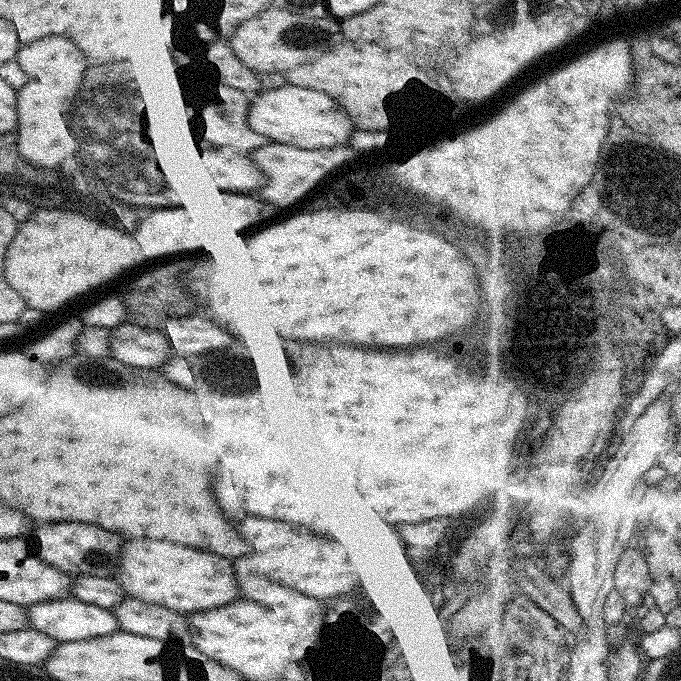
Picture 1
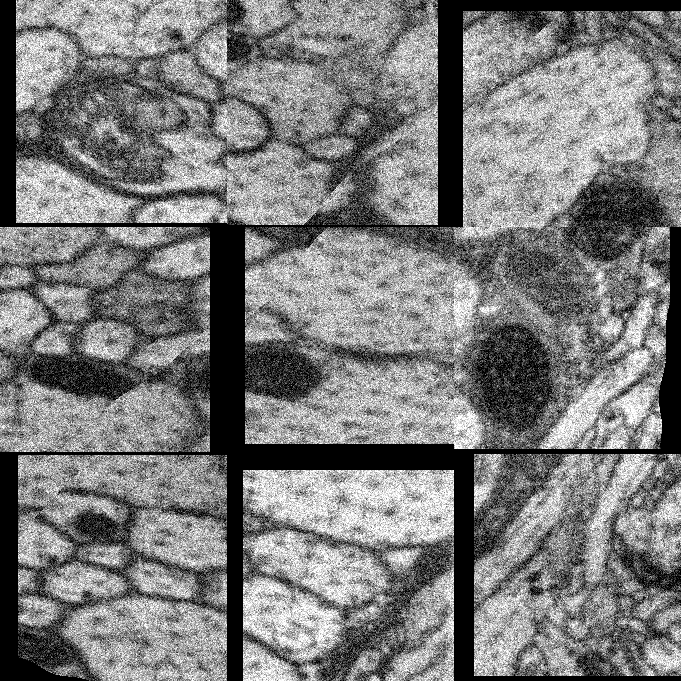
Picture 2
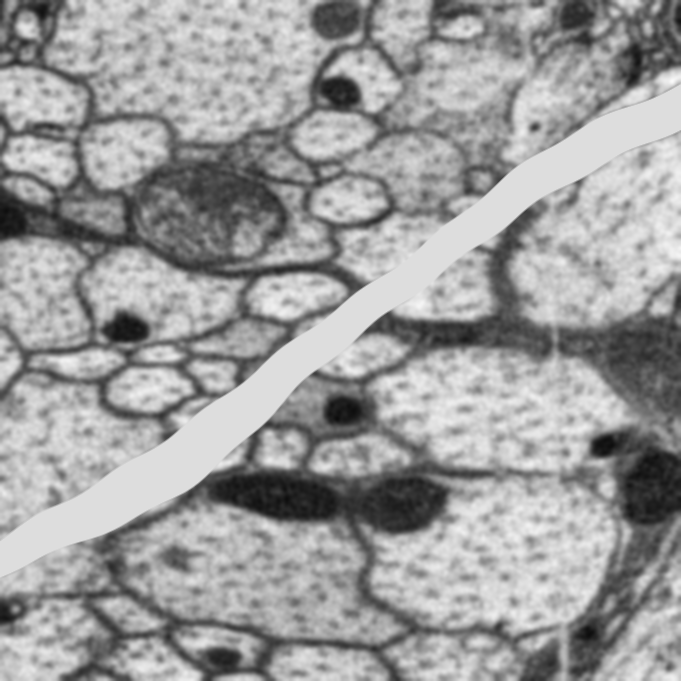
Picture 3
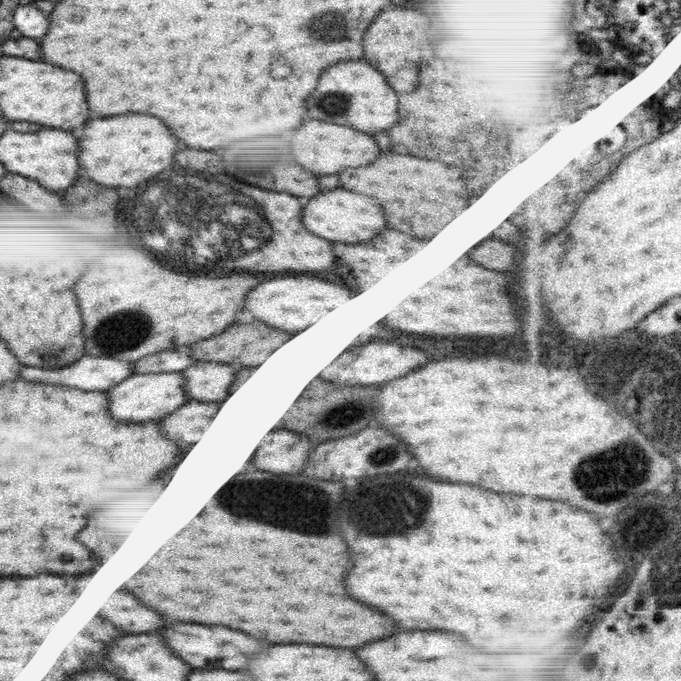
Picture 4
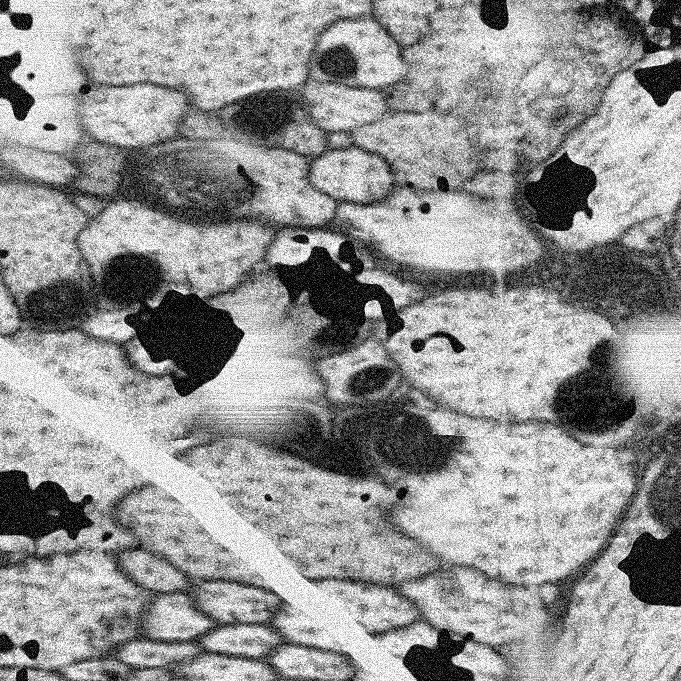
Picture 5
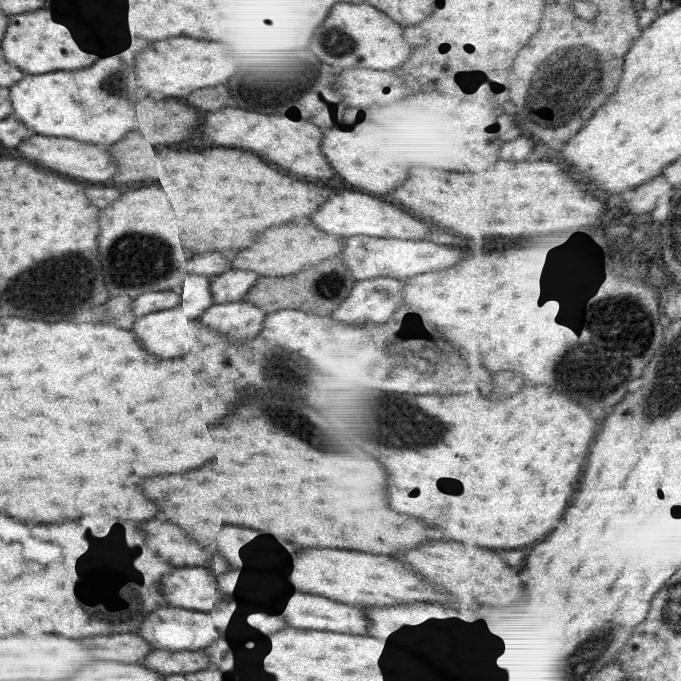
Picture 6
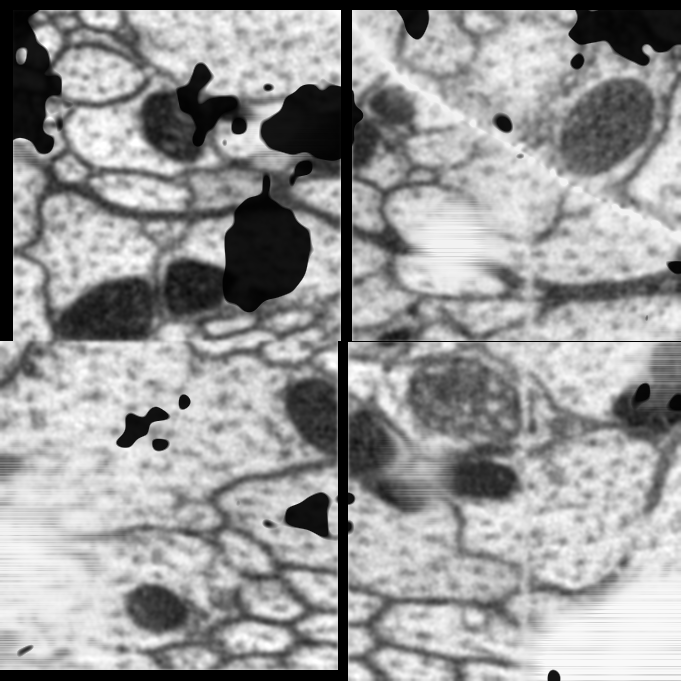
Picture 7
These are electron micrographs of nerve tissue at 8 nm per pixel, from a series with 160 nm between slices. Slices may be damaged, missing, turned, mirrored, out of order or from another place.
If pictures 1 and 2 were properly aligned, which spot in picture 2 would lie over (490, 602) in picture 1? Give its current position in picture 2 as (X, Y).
(445, 632)

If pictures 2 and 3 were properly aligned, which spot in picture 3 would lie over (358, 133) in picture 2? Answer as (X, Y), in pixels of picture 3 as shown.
(464, 192)

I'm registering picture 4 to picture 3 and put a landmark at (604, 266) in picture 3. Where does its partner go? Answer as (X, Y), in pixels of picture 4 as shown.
(584, 287)

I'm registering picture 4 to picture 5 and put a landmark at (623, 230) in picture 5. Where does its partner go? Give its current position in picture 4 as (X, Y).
(658, 305)

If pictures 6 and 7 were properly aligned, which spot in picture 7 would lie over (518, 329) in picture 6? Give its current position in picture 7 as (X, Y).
(567, 374)

